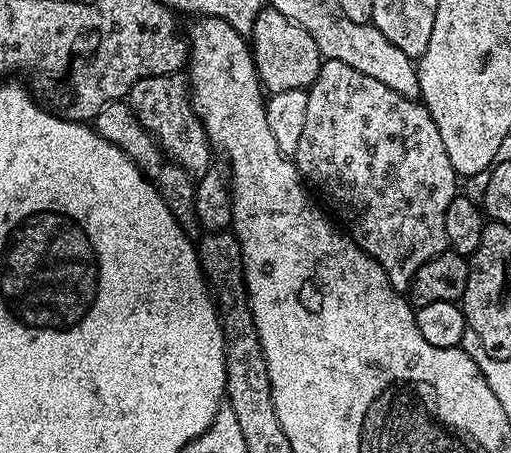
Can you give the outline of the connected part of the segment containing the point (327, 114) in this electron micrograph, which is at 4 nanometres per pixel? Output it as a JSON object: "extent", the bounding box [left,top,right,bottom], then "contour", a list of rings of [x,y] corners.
{"extent":[293,60,457,293],"contour":[[[336,60],[323,61],[317,78],[307,89],[307,97],[309,107],[305,114],[305,127],[301,133],[301,142],[297,142],[297,150],[293,157],[300,176],[316,193],[319,191],[323,195],[322,203],[332,213],[335,211],[339,215],[338,223],[340,225],[347,224],[346,231],[351,239],[358,248],[365,250],[365,254],[369,254],[378,262],[381,270],[385,270],[392,286],[397,291],[406,293],[410,289],[417,270],[421,270],[421,266],[425,266],[425,262],[429,262],[429,258],[448,251],[445,238],[445,210],[449,210],[449,202],[453,202],[453,198],[457,195],[457,188],[455,188],[457,177],[449,162],[449,154],[445,154],[445,142],[441,142],[441,134],[437,134],[437,126],[429,114],[427,105],[419,100],[405,98],[401,94],[397,94],[397,90],[385,86],[385,82],[377,82],[377,78],[369,78],[369,74],[361,74],[361,70],[353,70],[353,66],[345,66],[345,62]]]}

